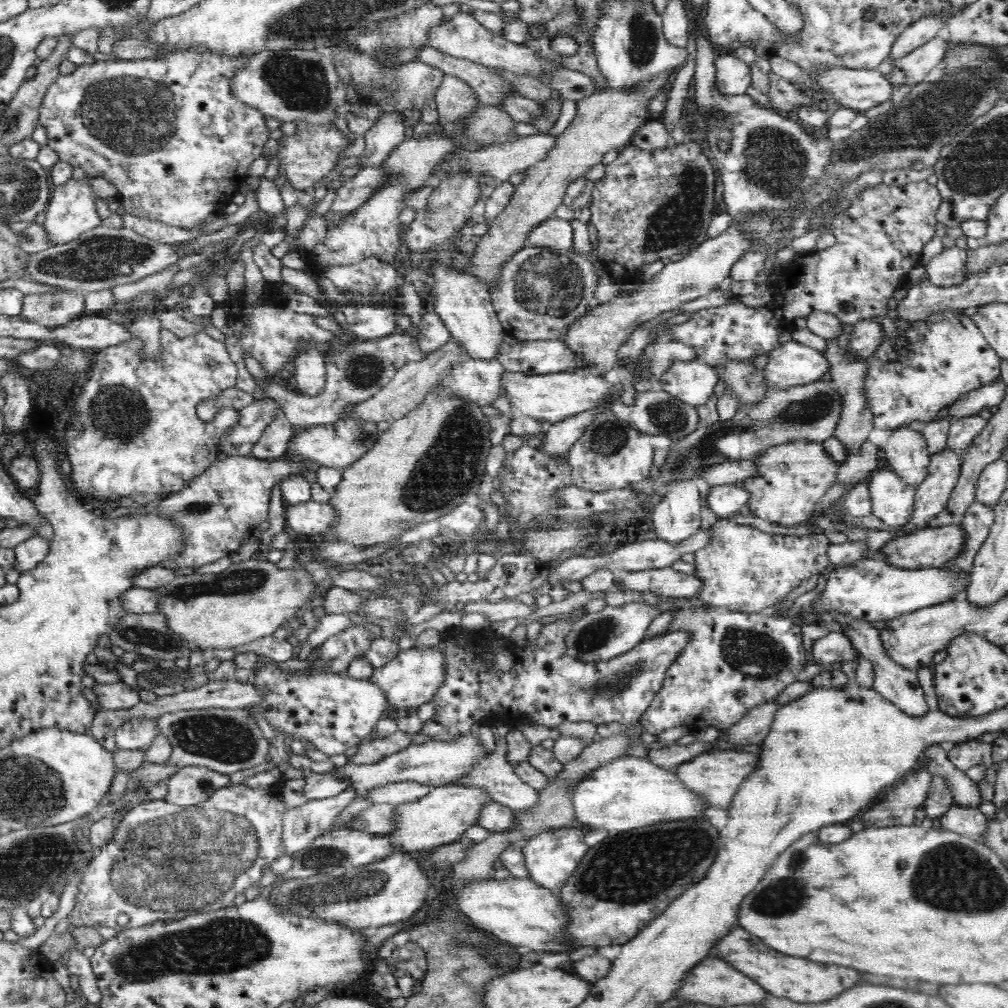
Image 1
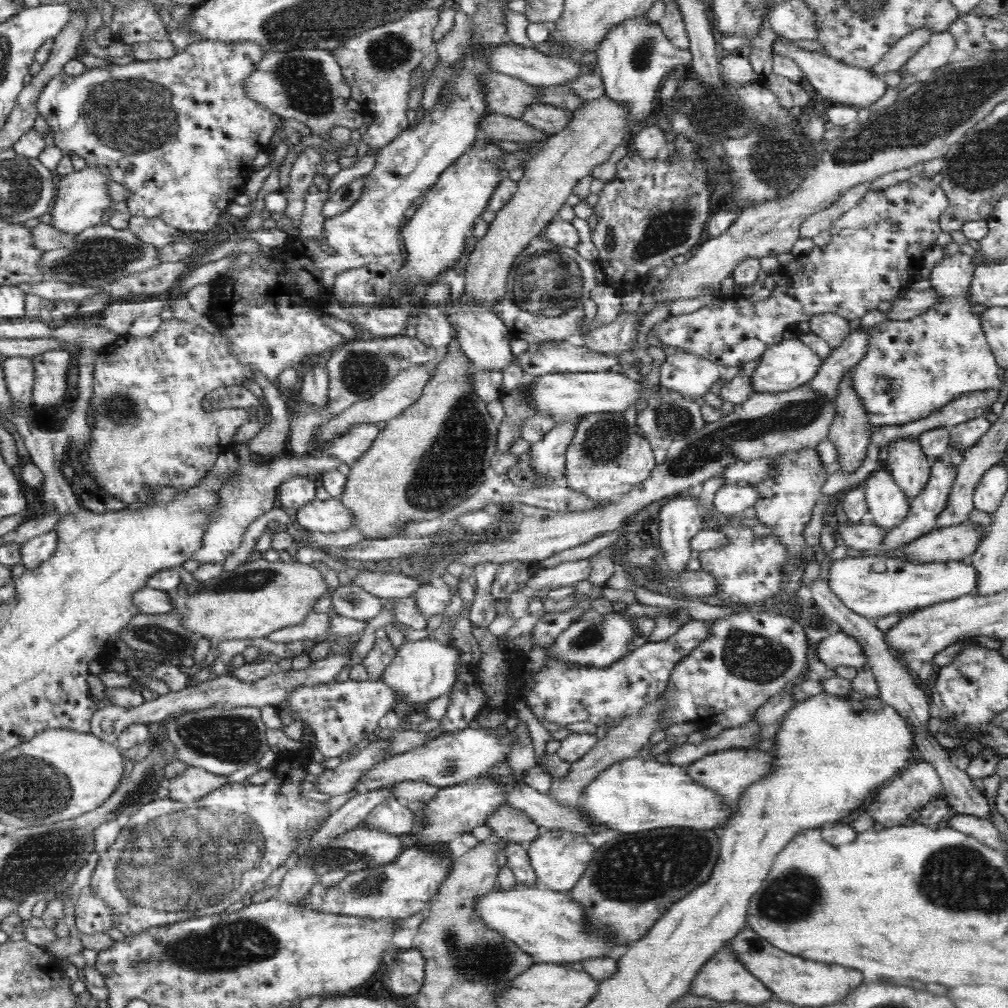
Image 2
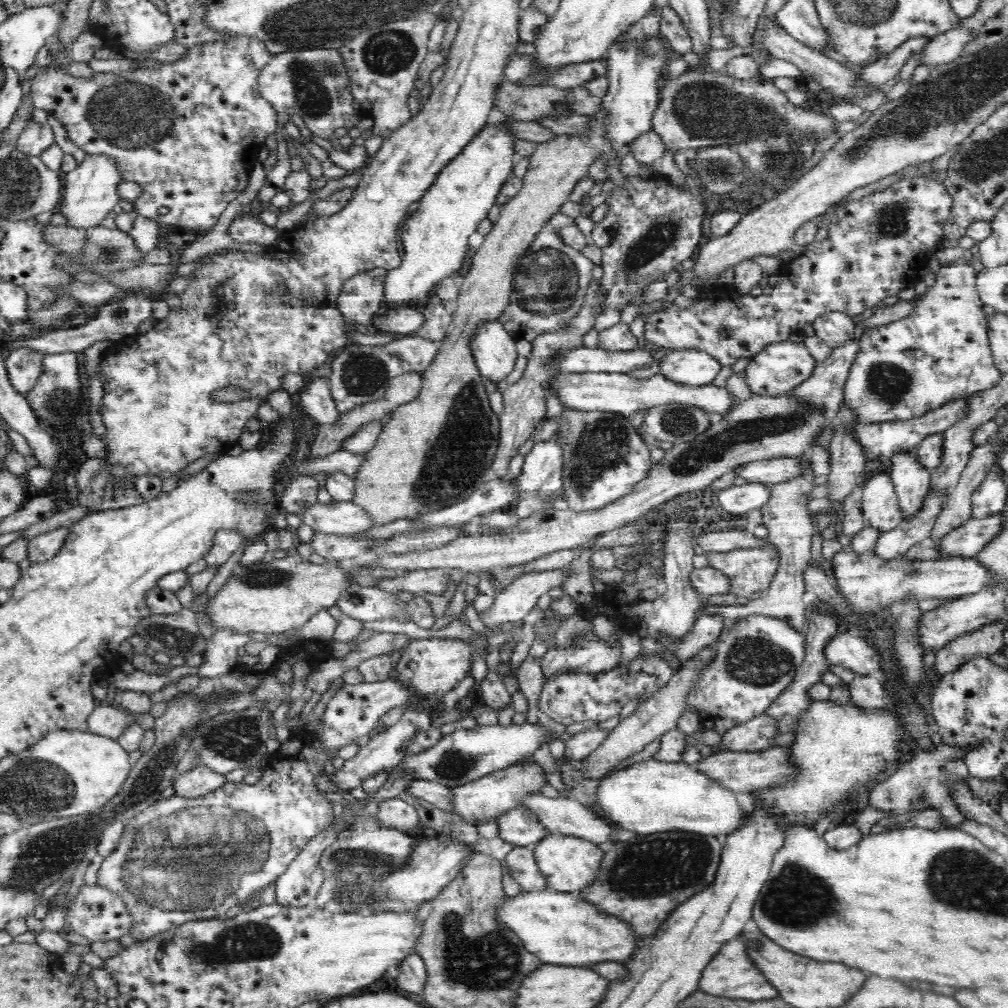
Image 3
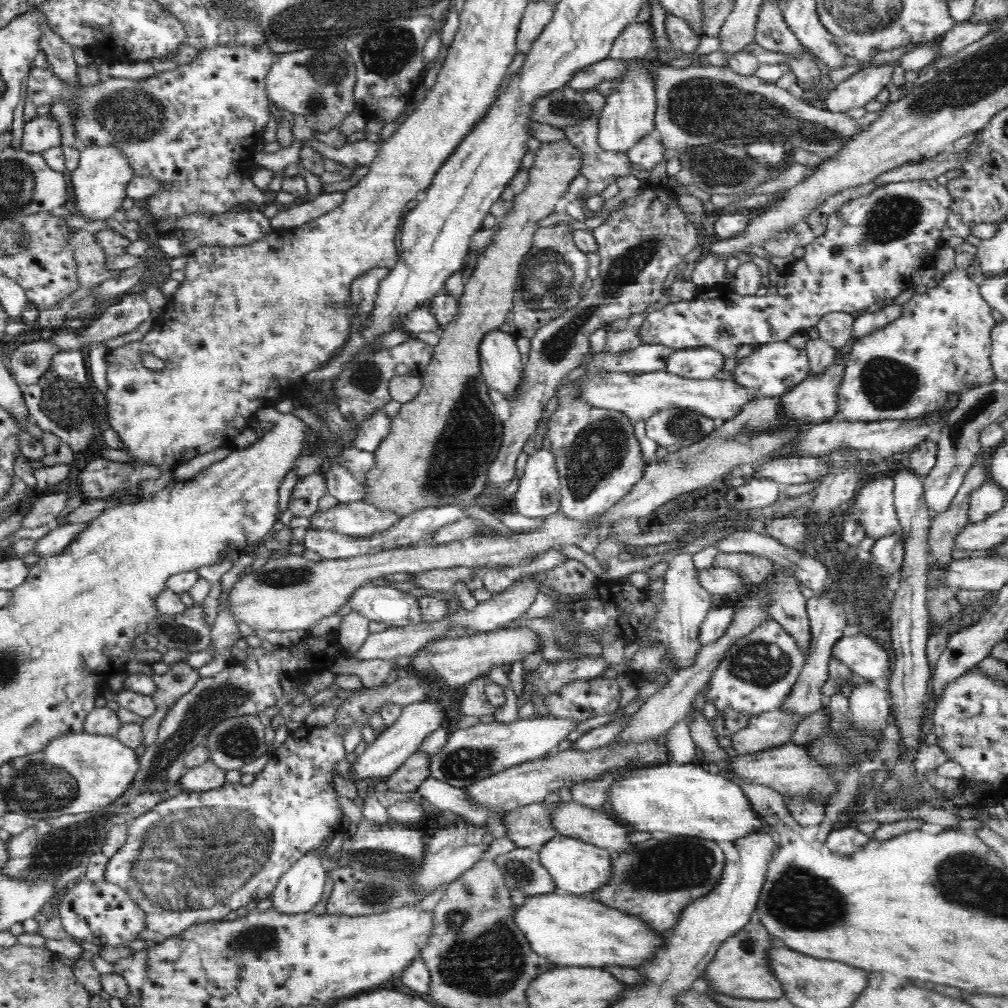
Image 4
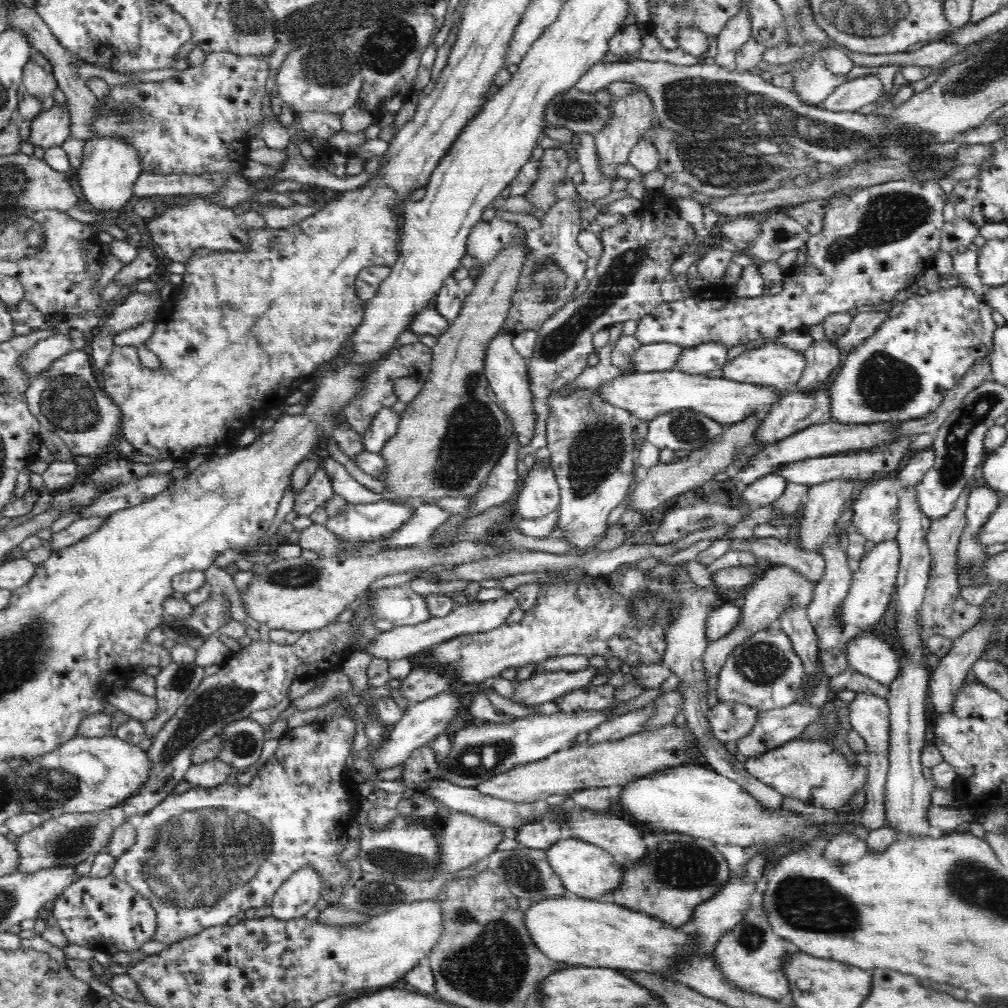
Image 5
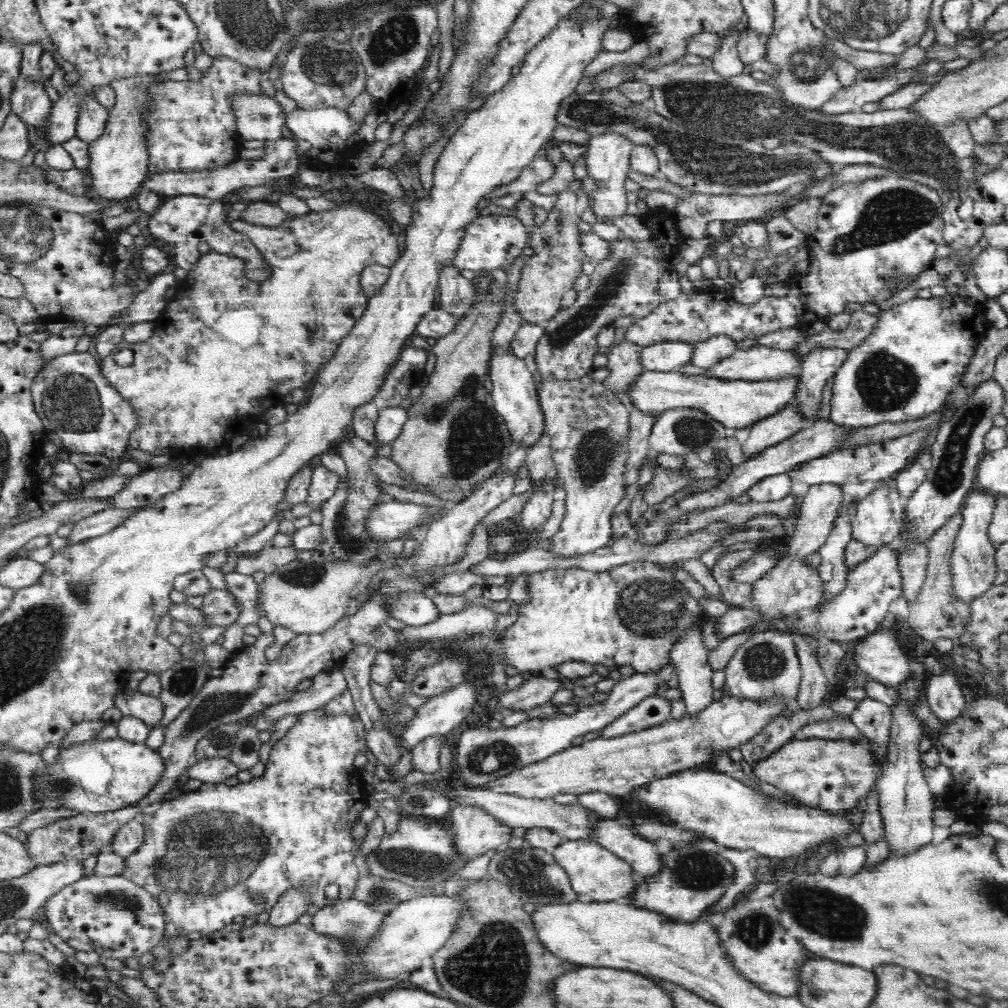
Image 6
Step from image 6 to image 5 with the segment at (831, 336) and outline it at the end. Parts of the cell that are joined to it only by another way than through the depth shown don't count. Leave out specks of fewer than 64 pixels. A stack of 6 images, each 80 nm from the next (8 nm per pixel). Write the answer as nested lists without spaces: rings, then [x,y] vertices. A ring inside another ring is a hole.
[[[890,310],[853,312],[853,319],[844,337],[837,340],[837,346],[851,349],[866,340],[880,328],[880,325],[890,316]]]

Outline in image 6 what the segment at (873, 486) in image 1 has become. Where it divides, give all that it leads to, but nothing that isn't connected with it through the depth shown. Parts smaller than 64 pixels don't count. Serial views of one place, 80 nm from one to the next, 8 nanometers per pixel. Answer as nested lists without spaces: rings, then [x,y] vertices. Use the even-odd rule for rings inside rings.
[[[895,479],[884,481],[864,498],[855,500],[851,517],[853,537],[868,546],[894,544],[904,525],[904,510],[904,501]]]

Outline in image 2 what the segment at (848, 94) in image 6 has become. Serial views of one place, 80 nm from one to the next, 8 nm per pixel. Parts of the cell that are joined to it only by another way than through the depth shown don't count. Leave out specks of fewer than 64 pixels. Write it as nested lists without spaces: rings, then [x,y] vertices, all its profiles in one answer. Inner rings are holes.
[[[920,26],[912,32],[904,35],[892,48],[882,57],[882,60],[873,66],[871,70],[877,73],[877,75],[882,78],[888,70],[900,70],[902,64],[916,54],[918,48],[924,46],[929,38],[936,32],[926,28],[925,26]]]

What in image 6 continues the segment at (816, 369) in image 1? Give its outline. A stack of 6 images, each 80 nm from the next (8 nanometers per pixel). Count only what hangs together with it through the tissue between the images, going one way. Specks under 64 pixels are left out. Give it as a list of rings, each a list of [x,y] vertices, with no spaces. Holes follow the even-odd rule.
[[[756,345],[734,351],[734,354],[709,368],[709,376],[748,382],[784,379],[798,376],[801,364],[802,357],[794,350]]]

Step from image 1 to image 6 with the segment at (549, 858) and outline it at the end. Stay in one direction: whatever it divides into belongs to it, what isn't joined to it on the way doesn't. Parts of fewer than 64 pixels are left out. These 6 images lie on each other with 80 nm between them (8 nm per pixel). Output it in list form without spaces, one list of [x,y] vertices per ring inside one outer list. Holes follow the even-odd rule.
[[[562,840],[558,846],[552,849],[552,855],[554,855],[554,862],[562,867],[568,875],[571,888],[582,899],[612,902],[618,898],[630,897],[630,894],[635,892],[636,874],[631,866],[596,841]]]

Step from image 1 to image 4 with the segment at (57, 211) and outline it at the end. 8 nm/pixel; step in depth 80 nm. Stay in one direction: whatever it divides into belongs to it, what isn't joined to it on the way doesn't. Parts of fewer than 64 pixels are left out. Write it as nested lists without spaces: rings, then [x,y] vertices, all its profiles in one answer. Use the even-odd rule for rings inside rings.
[[[81,148],[80,152],[79,166],[70,176],[72,201],[68,202],[67,207],[71,214],[87,222],[111,218],[127,198],[126,186],[132,181],[134,172],[124,154],[116,148]]]

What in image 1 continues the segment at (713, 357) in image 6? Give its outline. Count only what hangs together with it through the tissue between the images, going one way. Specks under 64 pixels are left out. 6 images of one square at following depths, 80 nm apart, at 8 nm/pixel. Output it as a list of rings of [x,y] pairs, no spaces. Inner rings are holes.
[[[698,359],[675,362],[661,376],[658,388],[684,404],[698,408],[710,400],[716,384],[716,369]]]

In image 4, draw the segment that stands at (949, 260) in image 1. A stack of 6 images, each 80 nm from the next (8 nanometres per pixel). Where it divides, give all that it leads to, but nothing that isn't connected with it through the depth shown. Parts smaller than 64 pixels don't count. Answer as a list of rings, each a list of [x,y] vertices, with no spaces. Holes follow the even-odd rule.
[[[955,267],[953,270],[943,274],[942,281],[933,289],[926,290],[923,294],[916,293],[907,304],[903,306],[903,315],[900,318],[889,322],[886,326],[880,327],[878,330],[866,334],[855,341],[853,346],[850,346],[849,359],[847,360],[845,375],[839,388],[838,399],[838,415],[840,419],[849,422],[876,422],[895,420],[903,421],[914,418],[921,418],[929,413],[942,410],[947,400],[952,395],[967,391],[979,386],[987,385],[988,383],[997,380],[994,369],[991,365],[991,330],[995,324],[992,317],[991,306],[983,299],[979,290],[979,285],[971,278],[972,272],[966,271],[964,268]]]

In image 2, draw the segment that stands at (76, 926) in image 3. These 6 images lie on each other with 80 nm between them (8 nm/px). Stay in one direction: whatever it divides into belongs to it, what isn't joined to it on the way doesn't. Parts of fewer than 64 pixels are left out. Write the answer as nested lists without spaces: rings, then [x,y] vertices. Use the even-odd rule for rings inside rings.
[[[90,890],[82,892],[78,897],[75,906],[75,922],[78,930],[86,934],[106,932],[114,926],[112,911]]]

